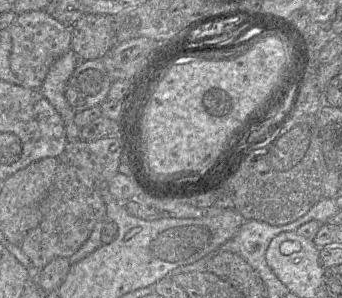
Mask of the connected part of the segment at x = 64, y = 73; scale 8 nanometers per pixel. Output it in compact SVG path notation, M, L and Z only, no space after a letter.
M70 49L51 66L40 88L42 95L60 114L65 124L68 142L80 140L81 128L74 122L76 113L65 97L67 82L79 63L80 58Z

